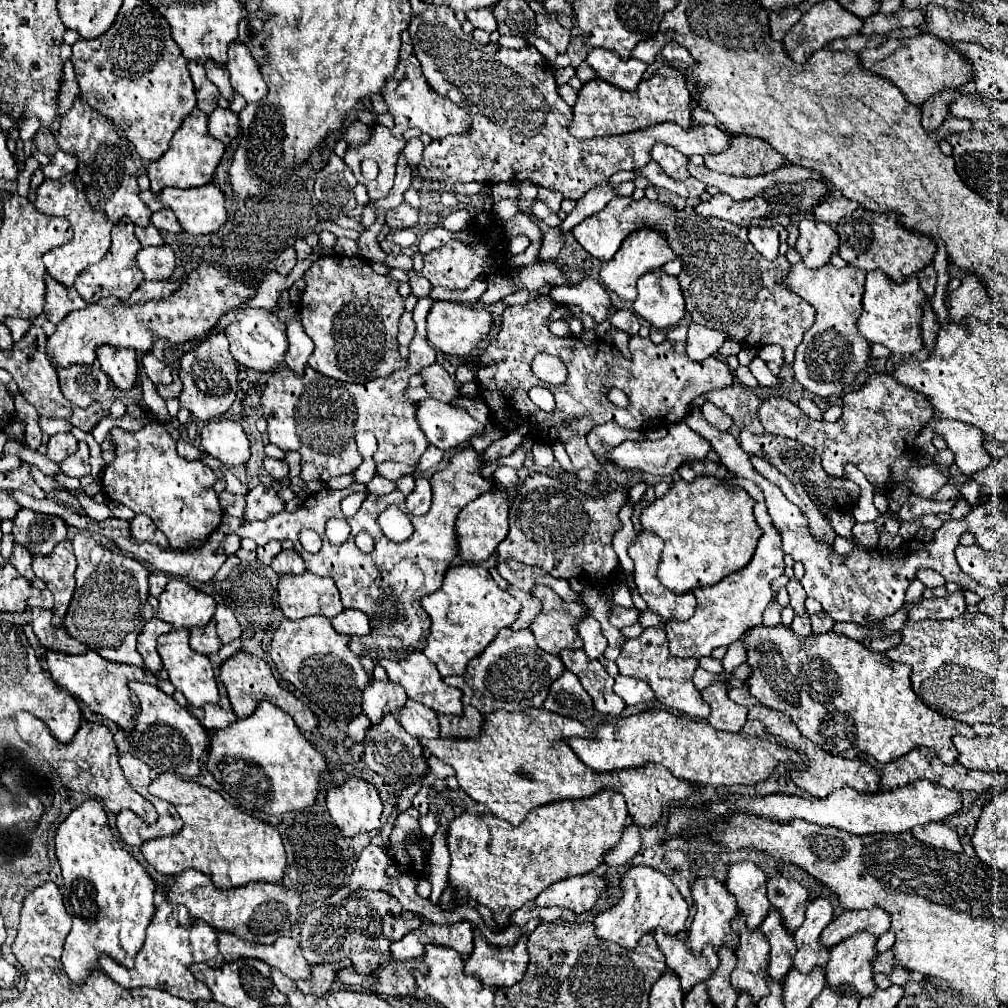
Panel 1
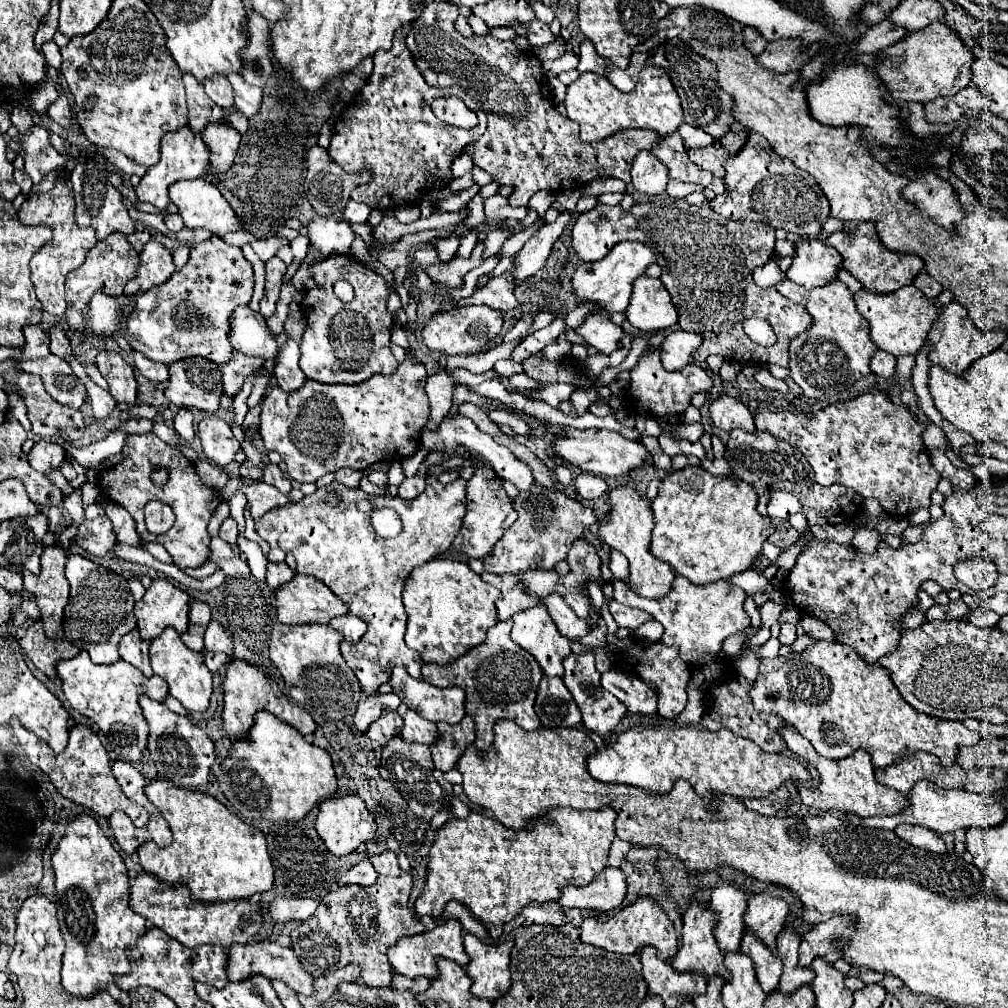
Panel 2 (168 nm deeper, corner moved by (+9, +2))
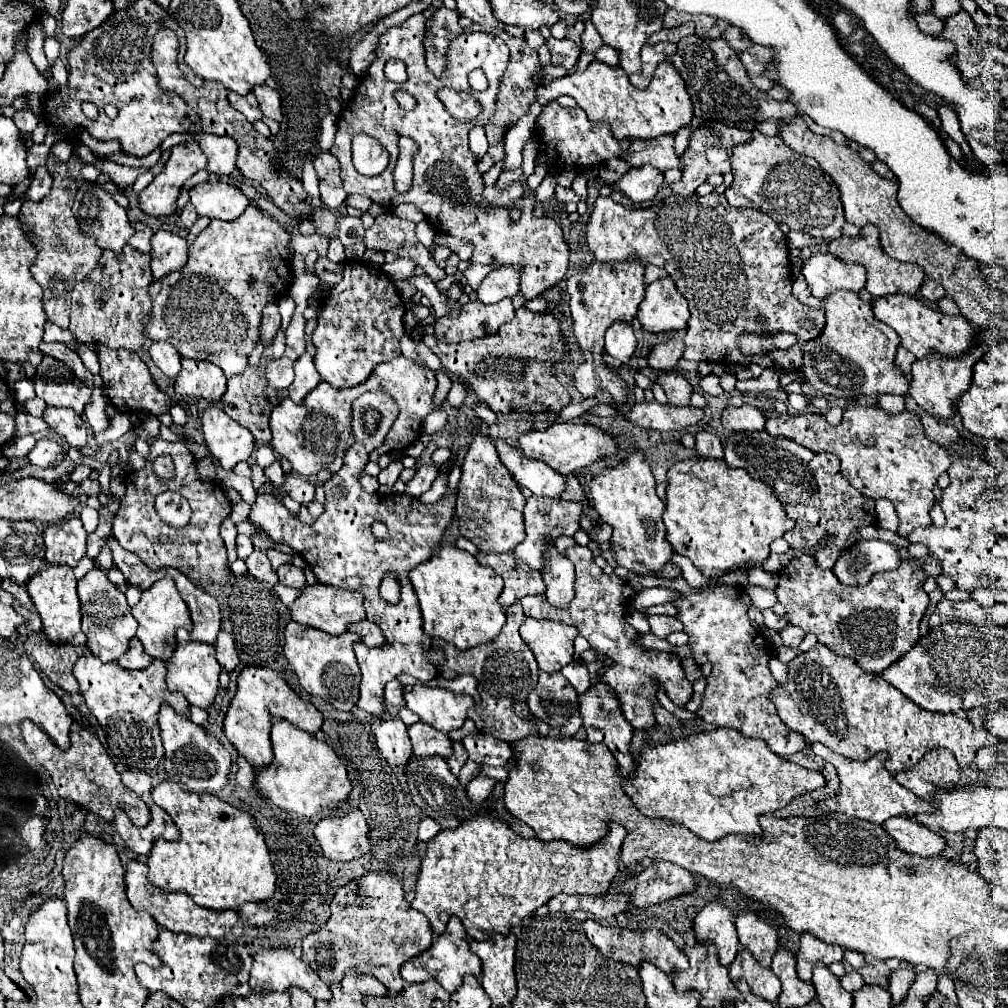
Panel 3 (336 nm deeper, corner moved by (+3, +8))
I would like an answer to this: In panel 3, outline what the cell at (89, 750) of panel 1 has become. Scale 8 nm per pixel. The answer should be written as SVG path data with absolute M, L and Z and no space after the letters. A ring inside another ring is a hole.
M28 719L22 721L20 723L20 729L22 729L22 737L24 737L26 745L32 749L32 753L36 757L44 757L42 763L48 765L48 767L52 767L50 769L52 781L54 781L58 793L64 799L70 799L70 801L86 807L88 811L100 815L106 821L112 821L116 809L124 809L128 813L128 817L134 821L136 827L148 825L148 821L150 821L148 805L132 789L128 789L122 783L120 773L114 769L112 759L108 757L104 745L98 741L98 737L94 733L90 733L88 729L76 729L76 731L72 731L70 733L70 741L72 741L70 749L68 751L62 751L32 721L28 721ZM56 775L60 775L60 777L56 777Z

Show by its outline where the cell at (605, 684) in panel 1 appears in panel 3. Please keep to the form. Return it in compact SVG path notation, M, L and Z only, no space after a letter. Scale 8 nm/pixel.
M596 681L586 693L578 695L578 703L580 703L580 717L582 717L582 725L586 729L586 739L592 741L592 743L604 743L612 755L616 757L618 765L622 769L626 769L628 773L632 773L634 769L634 763L632 763L632 755L628 751L628 743L632 739L632 725L626 721L626 717L622 715L622 709L620 709L620 701L616 699L616 693L604 685L604 681Z

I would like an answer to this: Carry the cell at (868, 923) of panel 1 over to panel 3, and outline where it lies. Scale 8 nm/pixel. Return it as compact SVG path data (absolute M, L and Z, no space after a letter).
M804 933L800 937L800 951L796 953L798 977L804 979L804 981L810 981L812 979L810 971L812 971L816 961L824 961L826 965L830 965L830 963L842 961L843 955L840 946L828 945L824 941L820 941L818 937L814 937L812 933Z

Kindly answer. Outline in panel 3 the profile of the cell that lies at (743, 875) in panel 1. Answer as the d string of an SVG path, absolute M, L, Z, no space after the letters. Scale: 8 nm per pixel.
M710 901L694 919L696 939L714 943L718 949L718 961L728 967L738 953L740 941L732 921L732 911L722 901Z

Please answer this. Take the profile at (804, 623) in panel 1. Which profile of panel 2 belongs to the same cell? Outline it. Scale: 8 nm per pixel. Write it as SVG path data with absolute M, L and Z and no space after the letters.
M784 623L782 629L780 629L778 641L780 641L780 645L792 645L796 641L796 629L794 629L794 625Z

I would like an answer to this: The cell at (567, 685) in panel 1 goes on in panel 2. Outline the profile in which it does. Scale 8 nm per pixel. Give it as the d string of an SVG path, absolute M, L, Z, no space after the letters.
M544 675L540 679L534 709L542 727L576 727L580 723L580 711L560 677Z

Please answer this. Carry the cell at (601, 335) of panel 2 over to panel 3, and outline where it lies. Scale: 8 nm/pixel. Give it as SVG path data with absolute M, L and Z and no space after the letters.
M616 321L606 329L604 349L618 361L628 361L636 351L636 337L628 321Z

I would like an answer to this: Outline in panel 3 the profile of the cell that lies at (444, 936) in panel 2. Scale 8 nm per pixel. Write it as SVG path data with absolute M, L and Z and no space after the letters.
M450 917L448 925L446 925L446 931L442 935L436 935L432 945L424 953L408 959L402 965L400 973L402 973L402 979L406 983L422 983L422 981L428 981L428 979L436 979L448 993L454 993L460 987L460 981L462 981L464 975L478 977L480 969L482 969L482 961L476 953L470 951L466 929L464 929L462 921L458 917Z

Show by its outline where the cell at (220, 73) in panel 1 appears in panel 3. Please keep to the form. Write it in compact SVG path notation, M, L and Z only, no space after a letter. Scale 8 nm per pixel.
M228 93L228 101L234 109L238 109L250 123L262 119L262 111L258 107L258 101L252 93L248 95L238 95L238 93Z

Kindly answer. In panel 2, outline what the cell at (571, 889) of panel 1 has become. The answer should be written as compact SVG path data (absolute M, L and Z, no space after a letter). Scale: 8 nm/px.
M606 867L586 887L564 887L558 903L562 907L612 911L626 897L626 875L620 868Z

